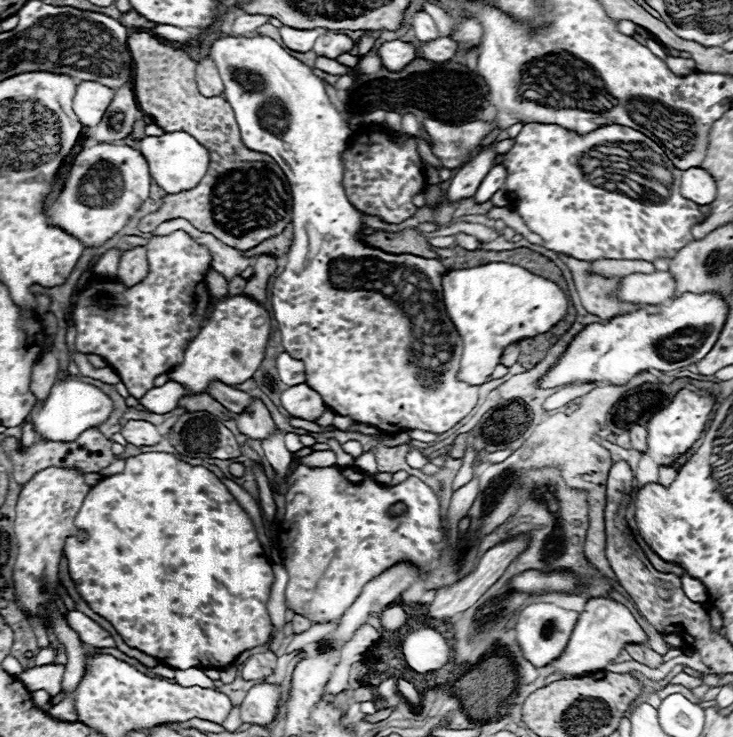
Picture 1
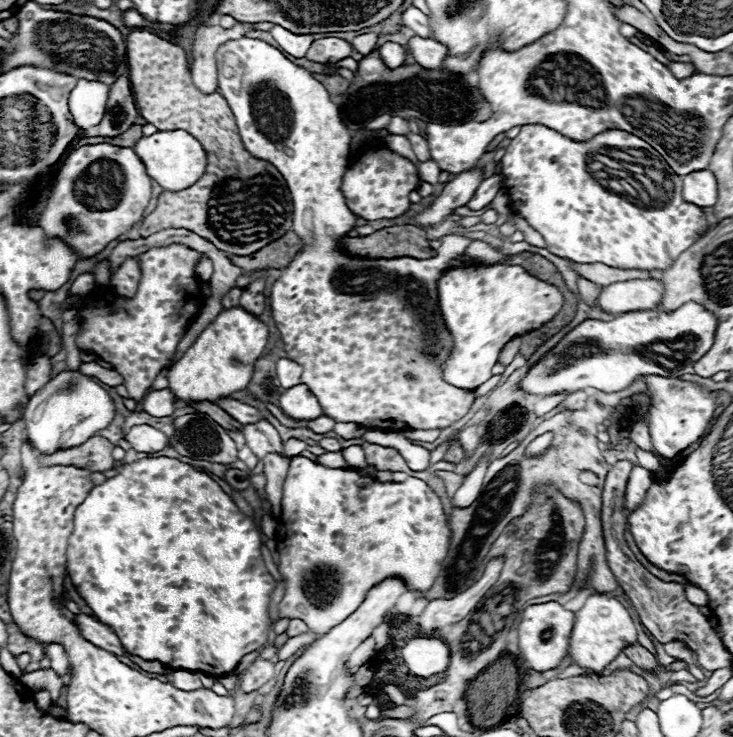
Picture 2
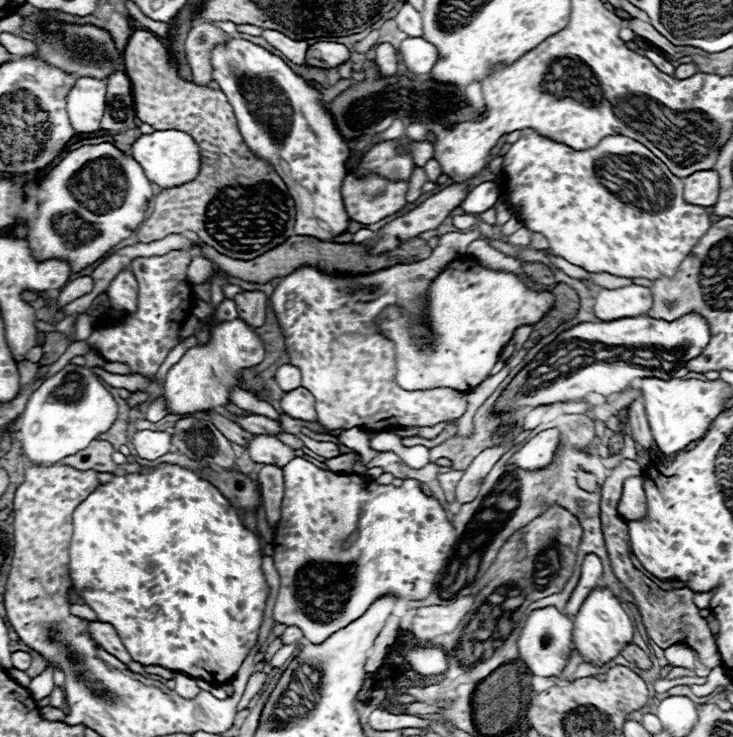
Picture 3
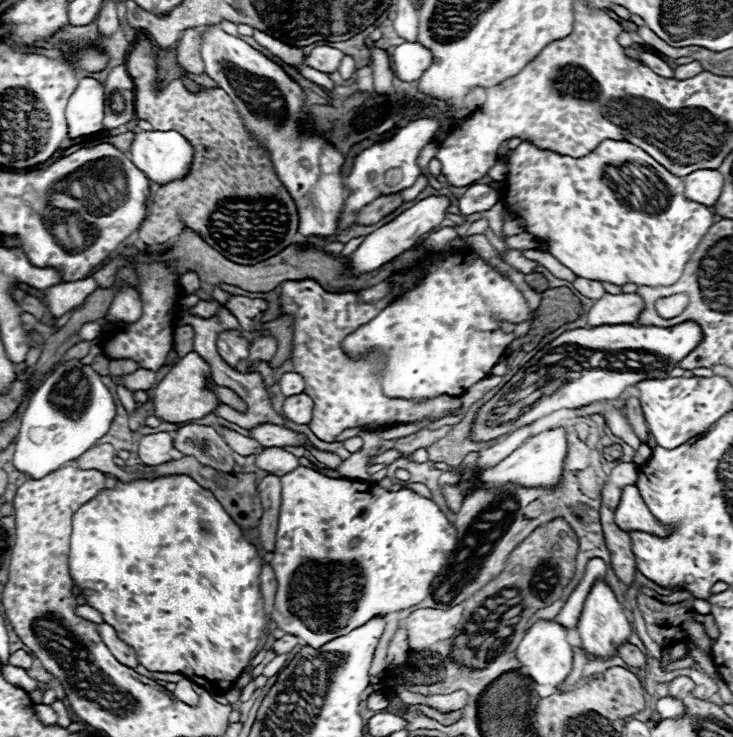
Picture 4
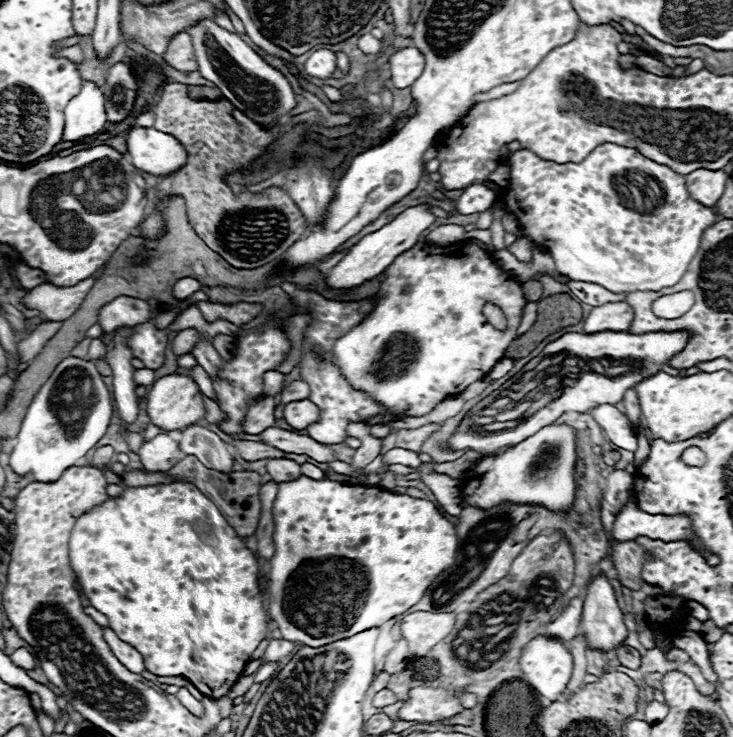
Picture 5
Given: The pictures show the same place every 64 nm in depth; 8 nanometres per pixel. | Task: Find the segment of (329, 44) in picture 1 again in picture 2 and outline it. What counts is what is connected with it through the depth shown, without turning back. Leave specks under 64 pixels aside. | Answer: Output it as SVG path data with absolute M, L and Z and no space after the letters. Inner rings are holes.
M322 38L312 42L306 58L318 64L336 64L338 60L348 58L352 52L352 46L346 40L340 38Z

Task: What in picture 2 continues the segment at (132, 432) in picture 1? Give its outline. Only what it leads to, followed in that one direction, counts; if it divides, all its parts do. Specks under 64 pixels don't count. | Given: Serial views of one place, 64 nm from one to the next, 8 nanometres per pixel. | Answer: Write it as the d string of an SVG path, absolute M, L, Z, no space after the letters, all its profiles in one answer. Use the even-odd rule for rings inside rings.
M134 426L128 434L126 434L126 440L130 442L130 446L136 450L136 452L146 452L148 456L154 456L156 452L164 450L168 446L168 436L152 426Z

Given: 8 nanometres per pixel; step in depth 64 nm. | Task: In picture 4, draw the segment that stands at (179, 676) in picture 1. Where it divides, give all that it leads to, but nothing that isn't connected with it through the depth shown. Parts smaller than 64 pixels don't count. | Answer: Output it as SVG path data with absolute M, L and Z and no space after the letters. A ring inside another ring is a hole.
M184 678L182 682L178 682L178 684L176 684L174 696L178 696L178 700L182 700L184 704L198 706L198 694L192 690L192 682L190 682L188 678Z

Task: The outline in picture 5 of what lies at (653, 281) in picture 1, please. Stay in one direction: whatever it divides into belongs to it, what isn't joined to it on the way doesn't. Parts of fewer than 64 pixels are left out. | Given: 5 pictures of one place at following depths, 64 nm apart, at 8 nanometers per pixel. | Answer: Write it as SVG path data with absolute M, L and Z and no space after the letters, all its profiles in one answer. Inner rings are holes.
M608 302L604 306L592 308L590 316L584 320L584 332L596 334L604 330L624 332L632 324L632 308L624 302Z

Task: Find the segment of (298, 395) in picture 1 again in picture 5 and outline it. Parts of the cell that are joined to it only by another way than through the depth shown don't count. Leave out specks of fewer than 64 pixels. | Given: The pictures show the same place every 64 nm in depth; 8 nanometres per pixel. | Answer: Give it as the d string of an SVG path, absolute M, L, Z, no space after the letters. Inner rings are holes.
M310 400L288 402L284 406L284 420L296 430L306 430L310 424L320 420L320 410Z

